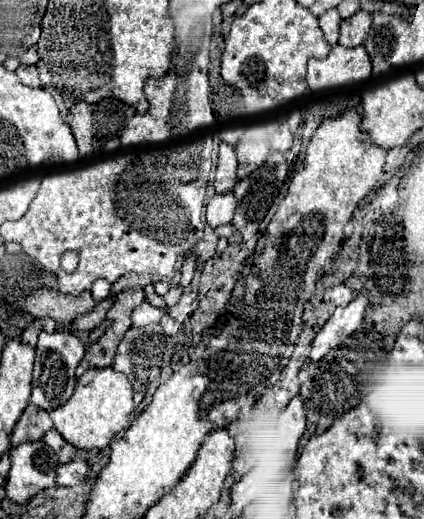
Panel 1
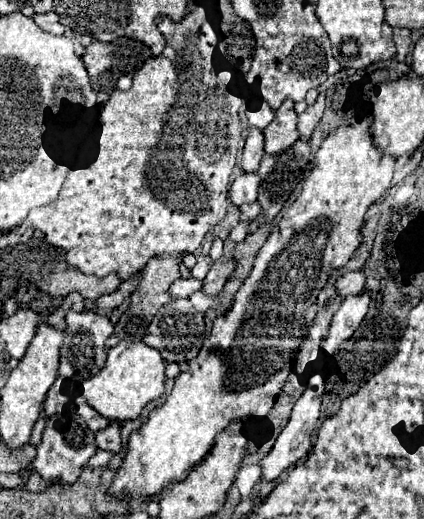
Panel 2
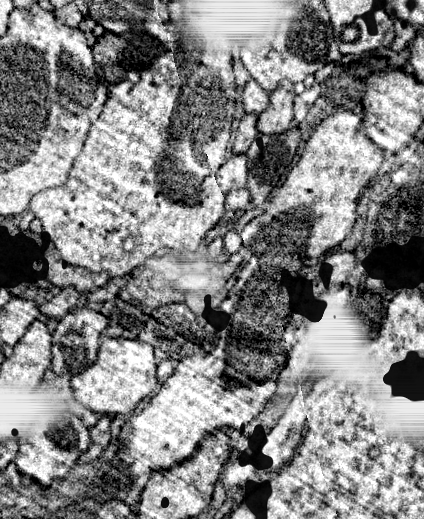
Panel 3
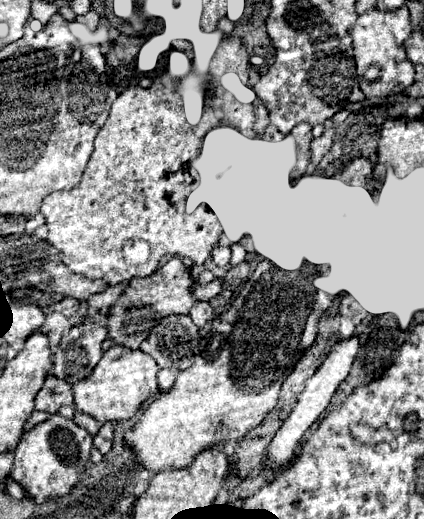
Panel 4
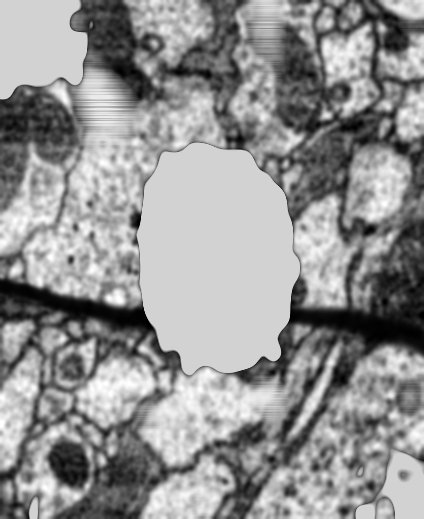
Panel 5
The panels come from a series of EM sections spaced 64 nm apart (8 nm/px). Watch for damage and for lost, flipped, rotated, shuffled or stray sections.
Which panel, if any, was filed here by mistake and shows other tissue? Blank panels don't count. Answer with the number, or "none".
none

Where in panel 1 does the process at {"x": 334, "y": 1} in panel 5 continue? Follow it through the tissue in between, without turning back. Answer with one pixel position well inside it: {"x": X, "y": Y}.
{"x": 349, "y": 5}

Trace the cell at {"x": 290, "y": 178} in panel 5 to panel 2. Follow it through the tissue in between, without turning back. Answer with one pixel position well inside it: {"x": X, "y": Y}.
{"x": 308, "y": 121}

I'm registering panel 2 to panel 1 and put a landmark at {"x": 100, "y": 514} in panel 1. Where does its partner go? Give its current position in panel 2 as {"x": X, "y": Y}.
{"x": 114, "y": 503}

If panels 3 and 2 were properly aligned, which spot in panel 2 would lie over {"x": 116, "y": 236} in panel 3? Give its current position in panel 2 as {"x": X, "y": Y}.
{"x": 118, "y": 241}

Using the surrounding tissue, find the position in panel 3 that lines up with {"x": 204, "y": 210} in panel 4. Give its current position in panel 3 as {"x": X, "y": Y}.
{"x": 198, "y": 199}

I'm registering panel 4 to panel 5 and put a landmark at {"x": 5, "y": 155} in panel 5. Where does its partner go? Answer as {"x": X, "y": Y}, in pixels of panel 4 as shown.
{"x": 34, "y": 112}

